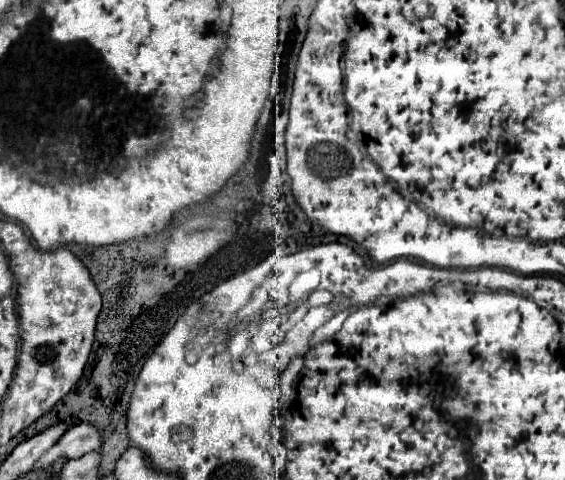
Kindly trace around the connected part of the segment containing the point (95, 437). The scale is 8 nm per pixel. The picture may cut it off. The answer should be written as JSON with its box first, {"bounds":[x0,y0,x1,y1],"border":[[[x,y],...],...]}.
{"bounds":[60,422,102,458],"border":[[[80,422],[66,430],[66,434],[60,438],[60,444],[64,446],[66,458],[80,458],[102,446],[102,434],[98,428],[94,428],[94,424]]]}

